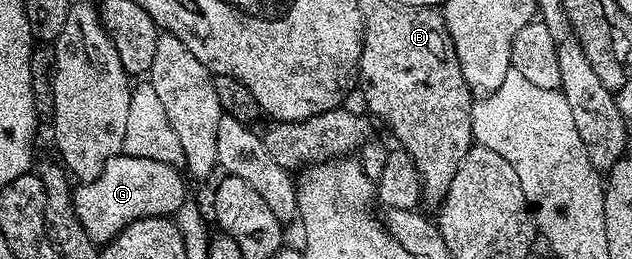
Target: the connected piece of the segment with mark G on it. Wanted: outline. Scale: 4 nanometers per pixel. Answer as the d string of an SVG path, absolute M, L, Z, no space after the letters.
M122 151L107 159L94 181L82 181L72 190L75 215L92 241L104 243L144 217L172 218L176 215L187 203L185 181L186 174L178 166L150 157L132 157Z

